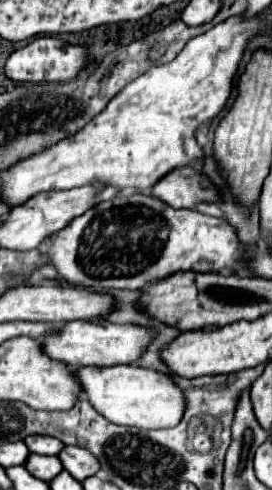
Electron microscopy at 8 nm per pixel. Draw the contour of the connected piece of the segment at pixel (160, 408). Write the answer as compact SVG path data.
M112 365L112 367L84 367L76 371L88 401L108 421L138 429L168 429L182 421L186 409L184 391L172 381L168 373L144 369L140 365Z

